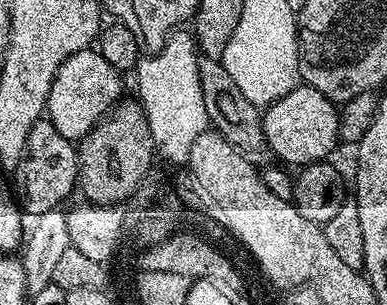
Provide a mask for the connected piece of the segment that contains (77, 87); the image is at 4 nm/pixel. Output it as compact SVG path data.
M99 50L79 51L66 57L50 87L47 119L52 122L54 129L58 129L58 133L62 133L62 137L73 141L83 139L121 98L120 79L121 72L116 71L114 65L110 65L110 61L100 55Z

